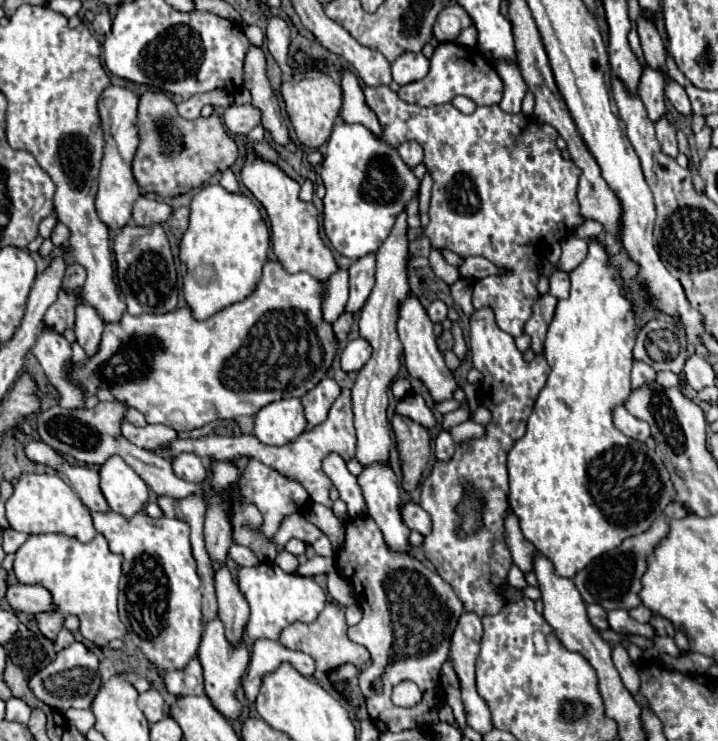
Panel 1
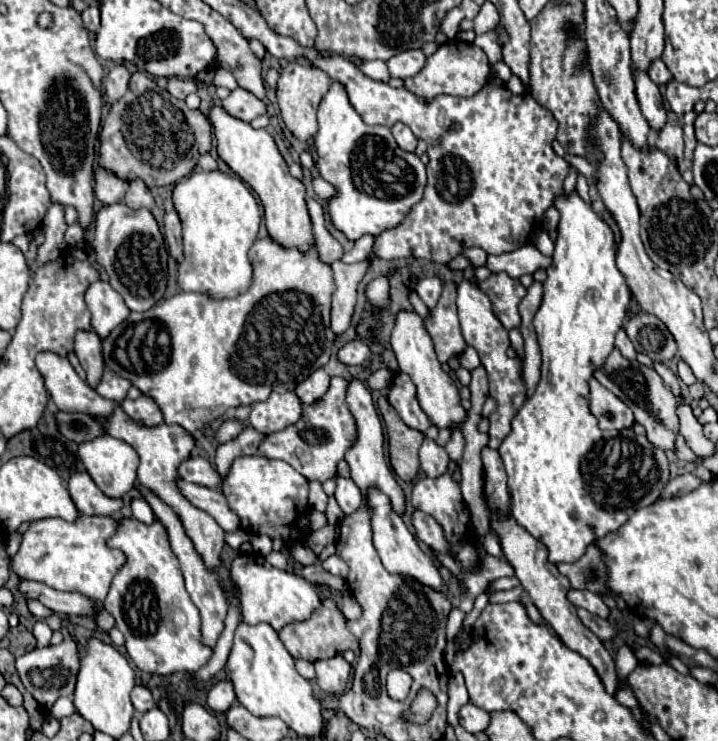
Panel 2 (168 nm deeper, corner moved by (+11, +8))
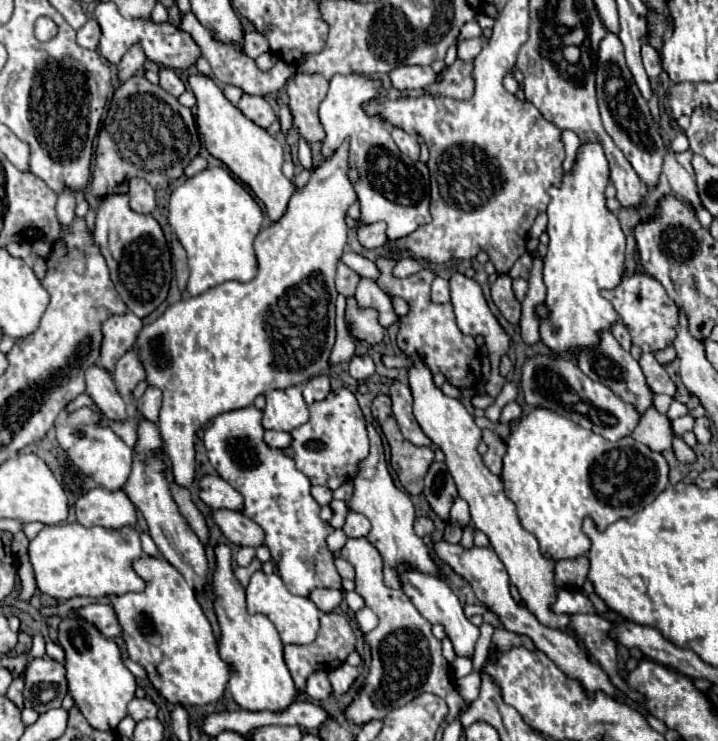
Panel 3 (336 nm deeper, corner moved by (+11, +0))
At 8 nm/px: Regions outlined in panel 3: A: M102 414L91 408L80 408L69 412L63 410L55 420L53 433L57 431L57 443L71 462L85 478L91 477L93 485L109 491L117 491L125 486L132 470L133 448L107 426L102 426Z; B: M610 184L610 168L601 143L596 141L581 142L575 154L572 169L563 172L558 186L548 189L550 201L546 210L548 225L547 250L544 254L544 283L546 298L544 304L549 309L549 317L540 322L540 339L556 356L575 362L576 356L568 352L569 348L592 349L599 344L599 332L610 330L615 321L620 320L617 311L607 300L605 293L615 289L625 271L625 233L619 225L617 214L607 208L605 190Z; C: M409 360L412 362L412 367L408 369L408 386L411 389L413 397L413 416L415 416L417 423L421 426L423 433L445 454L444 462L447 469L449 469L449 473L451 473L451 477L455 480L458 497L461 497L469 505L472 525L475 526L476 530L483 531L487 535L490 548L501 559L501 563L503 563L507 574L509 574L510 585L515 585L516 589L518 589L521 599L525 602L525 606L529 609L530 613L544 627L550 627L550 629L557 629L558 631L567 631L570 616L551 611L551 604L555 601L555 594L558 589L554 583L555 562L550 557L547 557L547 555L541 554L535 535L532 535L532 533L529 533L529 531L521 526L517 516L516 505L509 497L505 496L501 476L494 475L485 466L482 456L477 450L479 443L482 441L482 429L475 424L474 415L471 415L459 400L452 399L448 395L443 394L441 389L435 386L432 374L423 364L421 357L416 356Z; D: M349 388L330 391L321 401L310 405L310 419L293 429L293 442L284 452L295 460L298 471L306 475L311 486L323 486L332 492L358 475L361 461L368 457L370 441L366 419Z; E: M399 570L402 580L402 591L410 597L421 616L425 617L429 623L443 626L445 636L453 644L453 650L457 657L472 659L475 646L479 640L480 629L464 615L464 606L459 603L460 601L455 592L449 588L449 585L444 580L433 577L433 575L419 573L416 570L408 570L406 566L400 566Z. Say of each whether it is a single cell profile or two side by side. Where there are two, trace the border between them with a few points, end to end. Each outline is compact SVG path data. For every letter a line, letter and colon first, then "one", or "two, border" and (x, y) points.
A: one
B: one
C: one
D: one
E: one

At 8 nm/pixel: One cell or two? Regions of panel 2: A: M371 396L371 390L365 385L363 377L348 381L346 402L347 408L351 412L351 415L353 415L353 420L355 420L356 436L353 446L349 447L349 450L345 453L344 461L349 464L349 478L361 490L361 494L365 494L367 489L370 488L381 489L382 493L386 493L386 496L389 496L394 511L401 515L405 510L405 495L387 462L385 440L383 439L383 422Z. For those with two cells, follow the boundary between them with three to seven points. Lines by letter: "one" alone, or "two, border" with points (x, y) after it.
A: one

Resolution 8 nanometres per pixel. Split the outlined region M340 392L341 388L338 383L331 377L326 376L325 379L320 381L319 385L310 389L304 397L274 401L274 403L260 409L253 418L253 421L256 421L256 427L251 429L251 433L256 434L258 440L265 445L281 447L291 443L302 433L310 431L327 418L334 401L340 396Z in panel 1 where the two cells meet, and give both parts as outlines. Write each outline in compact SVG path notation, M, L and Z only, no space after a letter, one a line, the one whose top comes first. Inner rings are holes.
M326 376L314 389L310 389L301 397L308 426L305 431L310 431L327 418L328 412L336 398L340 396L341 388L331 377Z
M301 398L274 401L260 409L253 421L256 421L256 427L251 433L265 445L278 447L295 441L308 426Z

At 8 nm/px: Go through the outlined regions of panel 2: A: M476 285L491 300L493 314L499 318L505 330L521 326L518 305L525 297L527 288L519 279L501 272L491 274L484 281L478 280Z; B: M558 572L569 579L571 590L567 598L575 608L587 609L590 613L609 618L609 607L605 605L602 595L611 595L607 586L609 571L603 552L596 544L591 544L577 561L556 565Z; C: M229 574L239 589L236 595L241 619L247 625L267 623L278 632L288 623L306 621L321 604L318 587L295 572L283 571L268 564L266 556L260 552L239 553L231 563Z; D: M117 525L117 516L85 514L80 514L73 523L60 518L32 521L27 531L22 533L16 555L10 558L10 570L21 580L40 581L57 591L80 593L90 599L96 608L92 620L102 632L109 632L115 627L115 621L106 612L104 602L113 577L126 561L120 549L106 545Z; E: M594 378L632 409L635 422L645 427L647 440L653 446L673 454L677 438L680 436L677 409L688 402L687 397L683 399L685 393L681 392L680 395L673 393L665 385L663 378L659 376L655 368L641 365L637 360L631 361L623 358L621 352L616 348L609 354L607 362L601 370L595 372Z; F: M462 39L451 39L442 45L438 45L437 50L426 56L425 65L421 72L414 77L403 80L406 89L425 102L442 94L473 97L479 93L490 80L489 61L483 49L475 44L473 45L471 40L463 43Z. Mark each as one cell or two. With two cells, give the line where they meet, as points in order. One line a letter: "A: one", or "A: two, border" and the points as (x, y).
A: one
B: two, border (572, 588), (589, 590), (600, 596)
C: one
D: one
E: one
F: one

